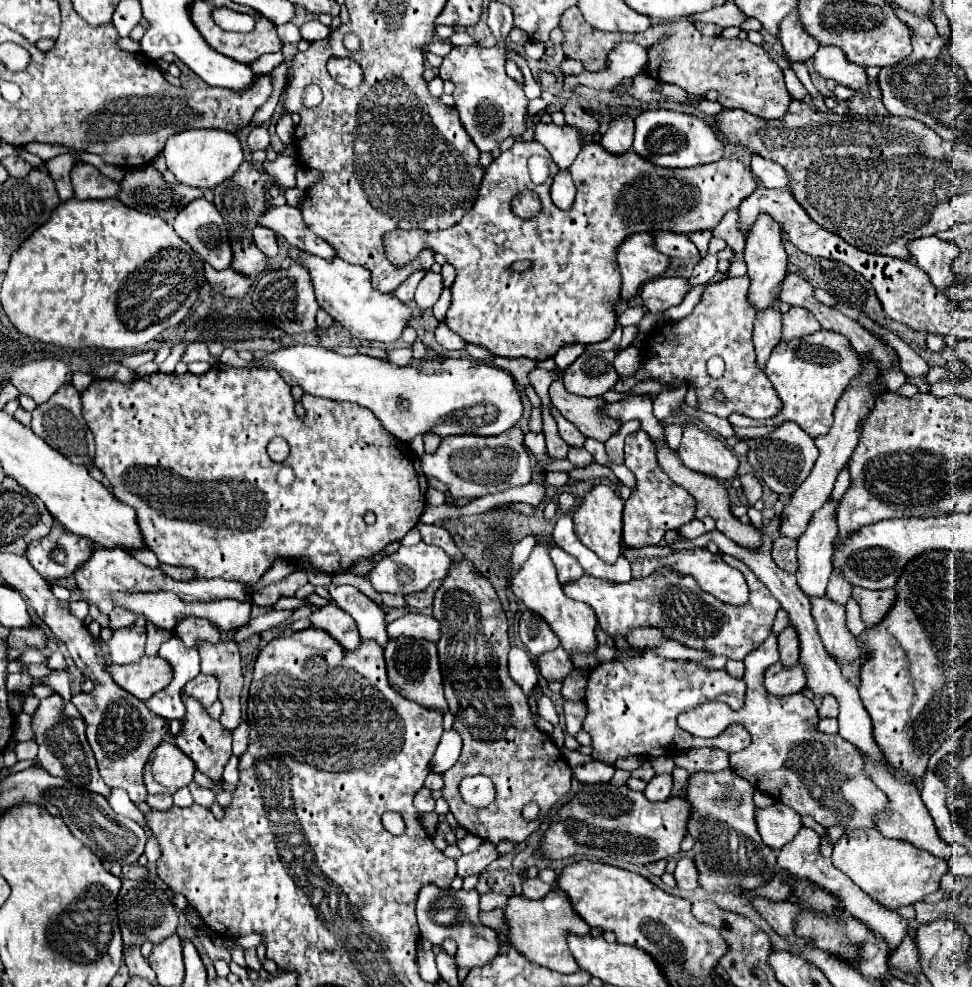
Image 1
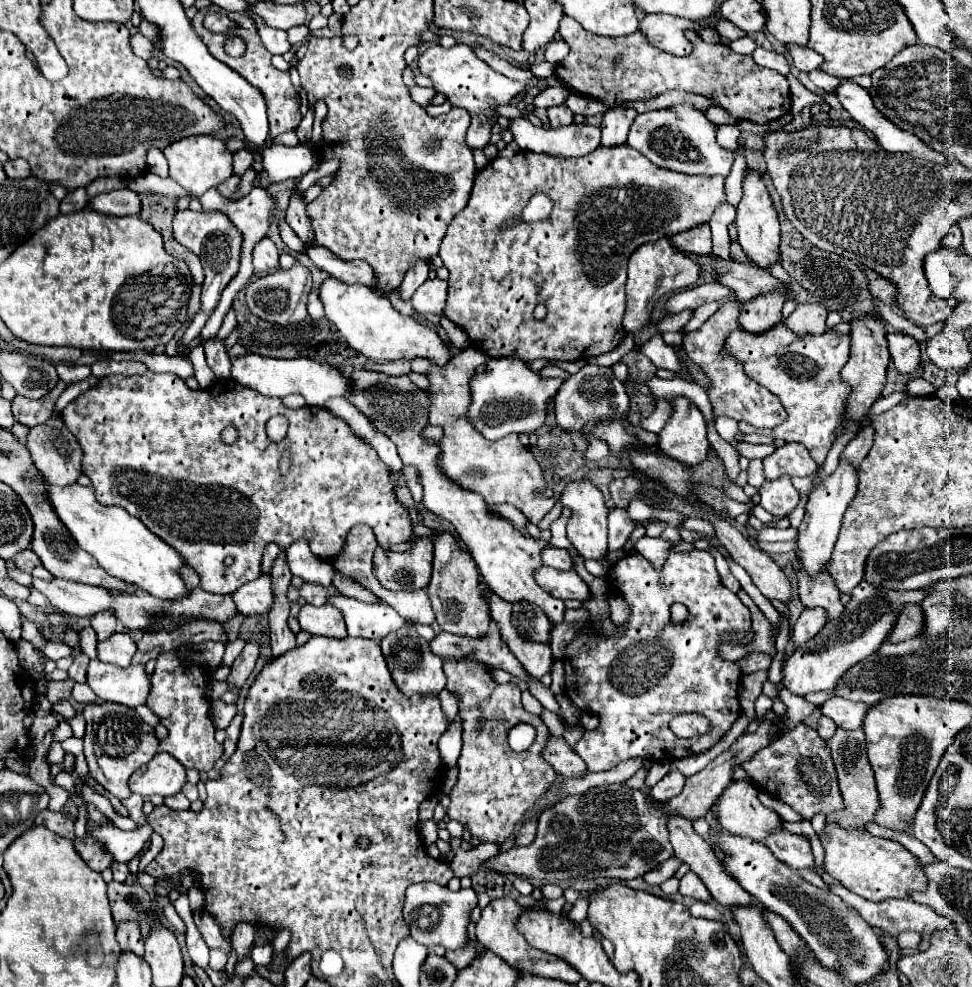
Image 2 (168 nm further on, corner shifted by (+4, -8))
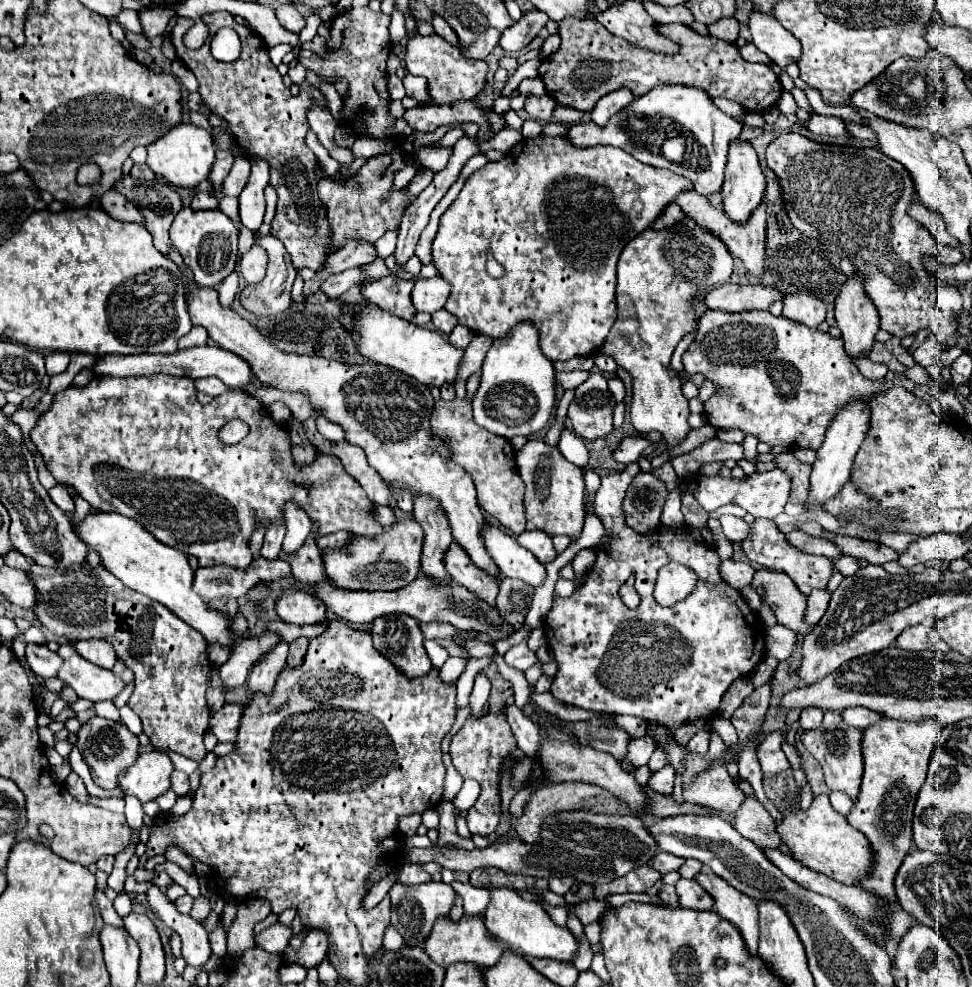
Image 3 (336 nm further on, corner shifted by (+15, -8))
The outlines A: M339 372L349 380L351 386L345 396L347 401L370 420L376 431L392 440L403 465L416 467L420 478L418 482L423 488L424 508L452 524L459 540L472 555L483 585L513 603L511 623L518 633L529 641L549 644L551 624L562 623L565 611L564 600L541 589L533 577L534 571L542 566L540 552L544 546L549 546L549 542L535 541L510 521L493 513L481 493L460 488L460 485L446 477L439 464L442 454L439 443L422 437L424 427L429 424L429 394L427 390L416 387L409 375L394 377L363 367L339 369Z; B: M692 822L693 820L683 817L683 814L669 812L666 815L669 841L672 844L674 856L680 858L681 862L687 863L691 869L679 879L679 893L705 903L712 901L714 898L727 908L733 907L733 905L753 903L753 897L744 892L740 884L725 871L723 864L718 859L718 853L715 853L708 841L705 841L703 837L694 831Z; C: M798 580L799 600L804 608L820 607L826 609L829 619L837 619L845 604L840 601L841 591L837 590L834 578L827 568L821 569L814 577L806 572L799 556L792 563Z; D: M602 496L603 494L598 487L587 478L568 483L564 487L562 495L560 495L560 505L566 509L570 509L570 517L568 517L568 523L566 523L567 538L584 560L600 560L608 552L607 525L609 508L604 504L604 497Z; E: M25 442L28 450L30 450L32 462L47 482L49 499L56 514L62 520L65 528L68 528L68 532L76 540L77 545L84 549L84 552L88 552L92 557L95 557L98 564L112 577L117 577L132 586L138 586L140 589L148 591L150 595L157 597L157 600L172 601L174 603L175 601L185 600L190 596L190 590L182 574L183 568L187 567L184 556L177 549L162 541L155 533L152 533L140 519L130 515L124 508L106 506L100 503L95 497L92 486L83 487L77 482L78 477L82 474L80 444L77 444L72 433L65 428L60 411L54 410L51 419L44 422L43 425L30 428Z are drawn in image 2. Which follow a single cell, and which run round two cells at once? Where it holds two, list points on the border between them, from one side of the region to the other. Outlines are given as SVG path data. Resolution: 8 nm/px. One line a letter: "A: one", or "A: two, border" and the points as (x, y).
A: two, border (513, 603), (523, 599), (534, 602), (551, 623)
B: two, border (690, 870), (700, 879), (713, 897)
C: one
D: one
E: two, border (76, 482), (66, 487), (47, 484)

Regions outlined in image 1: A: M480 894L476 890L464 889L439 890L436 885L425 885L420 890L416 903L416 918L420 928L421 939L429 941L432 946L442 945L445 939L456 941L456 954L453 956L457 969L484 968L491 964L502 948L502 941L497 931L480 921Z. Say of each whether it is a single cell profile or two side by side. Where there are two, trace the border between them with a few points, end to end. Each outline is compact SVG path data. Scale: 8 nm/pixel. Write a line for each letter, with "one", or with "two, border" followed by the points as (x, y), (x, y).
A: one

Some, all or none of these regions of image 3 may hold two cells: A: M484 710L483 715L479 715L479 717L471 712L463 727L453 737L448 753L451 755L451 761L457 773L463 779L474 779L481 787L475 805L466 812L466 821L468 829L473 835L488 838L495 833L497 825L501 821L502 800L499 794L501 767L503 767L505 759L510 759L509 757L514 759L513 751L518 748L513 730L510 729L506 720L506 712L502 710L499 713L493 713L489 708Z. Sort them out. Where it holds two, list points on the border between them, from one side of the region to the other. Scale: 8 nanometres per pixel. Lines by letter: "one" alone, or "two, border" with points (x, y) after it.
A: one

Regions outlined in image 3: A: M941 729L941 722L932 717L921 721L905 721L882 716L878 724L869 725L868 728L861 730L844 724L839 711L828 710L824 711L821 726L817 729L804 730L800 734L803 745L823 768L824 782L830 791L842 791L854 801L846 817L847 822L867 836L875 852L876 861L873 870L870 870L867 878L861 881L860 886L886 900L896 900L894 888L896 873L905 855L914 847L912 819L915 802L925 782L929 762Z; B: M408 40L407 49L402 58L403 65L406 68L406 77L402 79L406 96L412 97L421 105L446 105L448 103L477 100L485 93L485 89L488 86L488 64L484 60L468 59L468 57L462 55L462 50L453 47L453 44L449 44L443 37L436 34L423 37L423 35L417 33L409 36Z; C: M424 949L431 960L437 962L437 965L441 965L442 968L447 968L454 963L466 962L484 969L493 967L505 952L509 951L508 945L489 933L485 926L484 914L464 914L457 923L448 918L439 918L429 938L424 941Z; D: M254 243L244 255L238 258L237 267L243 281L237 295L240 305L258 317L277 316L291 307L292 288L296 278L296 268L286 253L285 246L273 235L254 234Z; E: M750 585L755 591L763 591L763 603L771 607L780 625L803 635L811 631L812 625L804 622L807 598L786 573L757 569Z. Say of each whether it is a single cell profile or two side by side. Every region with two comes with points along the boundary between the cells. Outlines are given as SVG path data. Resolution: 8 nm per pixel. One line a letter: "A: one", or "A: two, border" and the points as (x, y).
A: two, border (862, 730), (860, 750), (863, 771), (856, 802)
B: two, border (406, 72), (422, 76), (425, 79), (427, 94), (434, 103)
C: one
D: two, border (255, 242), (265, 252), (267, 257), (265, 273), (255, 283), (243, 283)
E: one

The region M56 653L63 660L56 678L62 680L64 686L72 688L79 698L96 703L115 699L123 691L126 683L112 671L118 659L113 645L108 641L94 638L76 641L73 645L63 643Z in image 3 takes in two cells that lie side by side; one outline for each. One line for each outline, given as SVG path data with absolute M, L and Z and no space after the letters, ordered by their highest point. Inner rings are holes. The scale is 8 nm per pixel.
M86 639L74 642L74 648L86 661L90 661L102 669L113 670L117 663L117 655L113 645L101 639Z
M63 643L56 653L63 660L56 678L62 680L64 686L72 688L79 698L96 703L115 699L123 691L126 683L120 677L112 670L102 669L83 659L74 644Z

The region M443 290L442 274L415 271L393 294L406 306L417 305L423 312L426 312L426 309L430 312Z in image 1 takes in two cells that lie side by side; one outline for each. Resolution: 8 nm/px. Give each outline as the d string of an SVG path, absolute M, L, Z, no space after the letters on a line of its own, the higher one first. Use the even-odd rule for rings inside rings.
M415 271L406 279L406 281L402 282L399 287L397 287L396 291L394 291L394 295L400 302L404 303L404 305L411 307L415 302L415 291L418 285L418 282L424 277L424 271Z
M425 272L415 291L414 305L423 312L430 312L444 290L442 274Z

